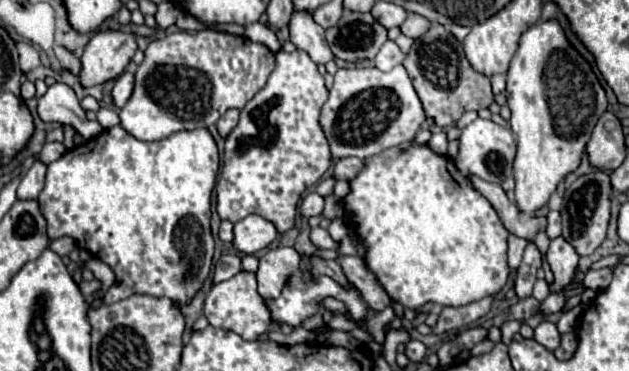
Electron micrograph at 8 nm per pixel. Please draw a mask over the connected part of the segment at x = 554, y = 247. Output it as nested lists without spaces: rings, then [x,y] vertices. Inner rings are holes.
[[[555,237],[547,249],[547,261],[555,275],[555,283],[551,285],[551,291],[561,291],[567,283],[573,281],[579,255],[575,247],[571,247],[571,243],[567,243],[563,237]]]

